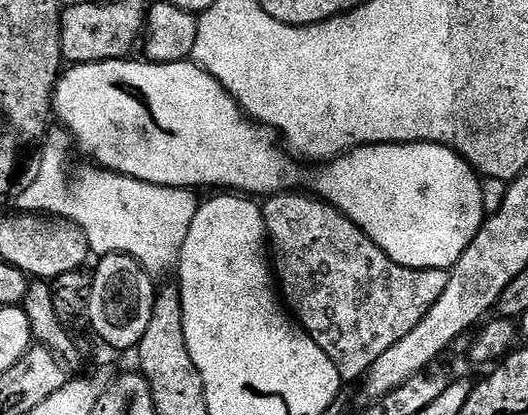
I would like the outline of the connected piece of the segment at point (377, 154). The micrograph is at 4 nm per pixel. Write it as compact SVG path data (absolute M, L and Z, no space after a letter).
M399 141L395 145L361 145L357 149L350 149L349 152L342 153L339 157L334 157L332 161L318 164L310 169L313 170L305 177L306 183L310 185L308 188L321 200L328 201L329 204L334 205L344 217L355 222L392 261L399 263L403 267L452 270L487 220L484 211L483 191L481 190L482 178L469 162L463 160L448 145L440 145L434 141Z

